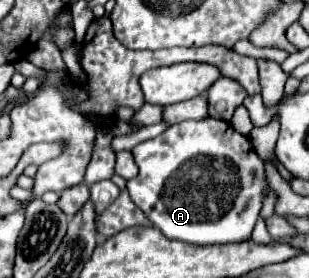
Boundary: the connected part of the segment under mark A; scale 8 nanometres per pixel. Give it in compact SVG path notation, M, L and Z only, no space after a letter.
M203 118L175 124L163 134L137 144L137 148L133 148L133 158L139 166L139 174L127 180L129 196L169 240L201 246L251 240L251 232L269 192L269 182L265 162L253 150L251 140L239 134L229 122Z

